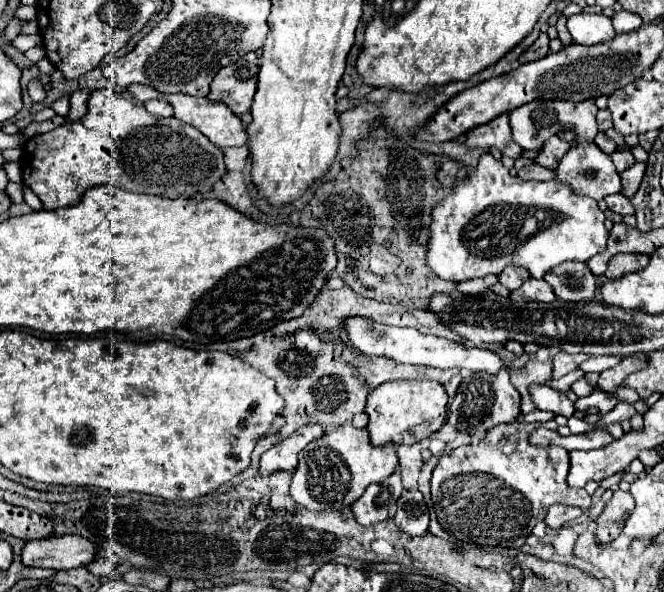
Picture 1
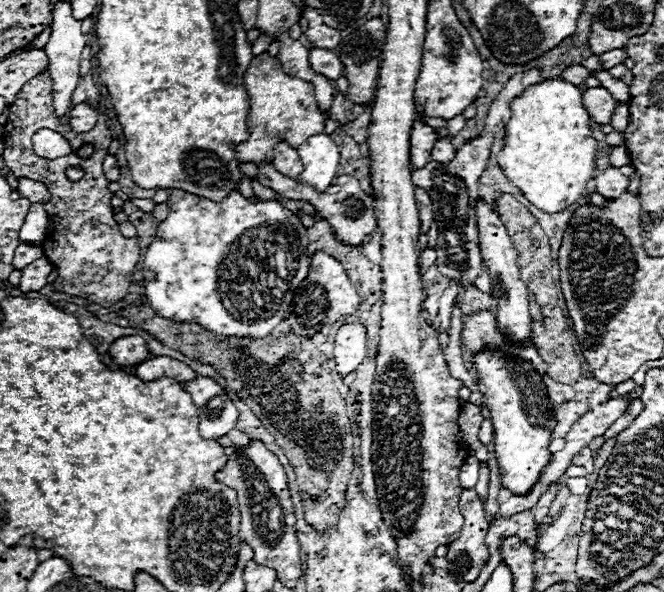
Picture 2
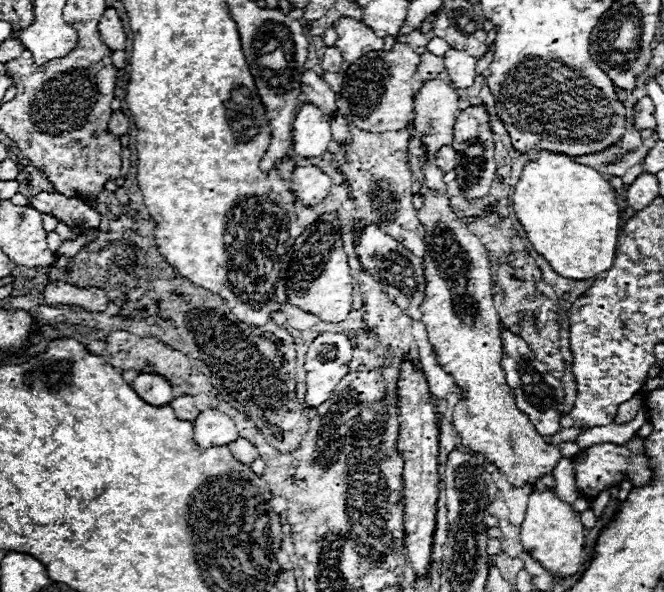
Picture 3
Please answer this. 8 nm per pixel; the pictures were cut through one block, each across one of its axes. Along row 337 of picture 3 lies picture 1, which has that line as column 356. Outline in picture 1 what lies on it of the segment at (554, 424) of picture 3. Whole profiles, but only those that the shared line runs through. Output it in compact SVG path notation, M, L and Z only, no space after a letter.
M398 470L392 476L388 476L384 482L370 484L362 500L352 504L354 518L362 526L372 526L376 522L390 518L390 506L396 504L402 490L404 490L404 484L402 484L402 476L398 476Z

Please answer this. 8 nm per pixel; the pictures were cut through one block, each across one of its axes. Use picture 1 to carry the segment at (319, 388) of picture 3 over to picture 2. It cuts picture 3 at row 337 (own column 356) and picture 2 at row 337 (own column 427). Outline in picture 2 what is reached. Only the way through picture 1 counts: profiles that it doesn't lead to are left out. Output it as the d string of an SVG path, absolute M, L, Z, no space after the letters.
M350 322L338 328L334 338L336 372L344 378L356 370L366 358L366 328L358 322Z

